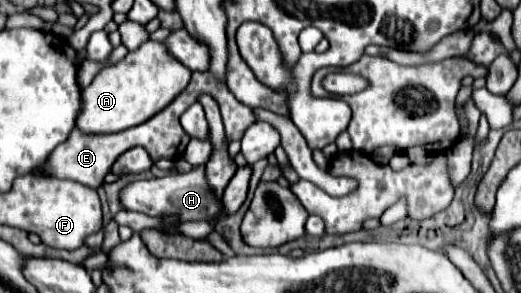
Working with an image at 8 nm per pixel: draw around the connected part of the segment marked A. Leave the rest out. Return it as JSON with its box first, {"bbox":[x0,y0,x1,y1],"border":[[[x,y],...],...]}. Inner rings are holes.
{"bbox":[76,41,192,133],"border":[[[148,41],[140,49],[128,53],[116,65],[104,67],[94,81],[82,89],[84,109],[76,125],[84,133],[118,133],[136,127],[170,105],[186,89],[190,75],[192,71],[172,57],[164,43]]]}

